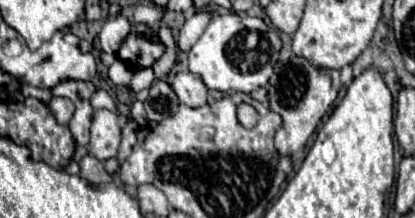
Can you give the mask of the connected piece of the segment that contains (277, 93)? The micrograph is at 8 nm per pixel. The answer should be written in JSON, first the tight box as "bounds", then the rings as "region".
{"bounds":[269,56,341,156],"region":[[[291,56],[287,64],[275,66],[275,76],[269,80],[269,106],[281,116],[281,128],[275,132],[275,148],[281,156],[291,156],[301,150],[315,132],[321,118],[327,114],[341,88],[337,70],[317,70],[299,56]]]}

